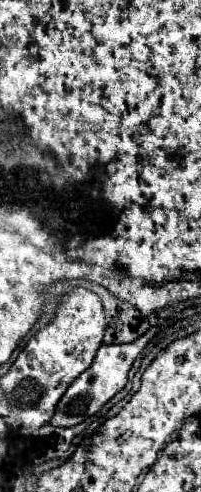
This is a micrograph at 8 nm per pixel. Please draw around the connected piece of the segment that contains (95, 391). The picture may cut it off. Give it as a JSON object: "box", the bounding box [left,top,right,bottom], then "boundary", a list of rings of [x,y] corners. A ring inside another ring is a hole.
{"box":[50,333,150,427],"boundary":[[[146,333],[144,337],[136,339],[134,343],[128,345],[102,345],[92,361],[92,365],[82,373],[80,379],[76,379],[68,389],[66,395],[62,395],[62,399],[58,401],[58,407],[50,419],[50,425],[54,427],[74,427],[78,423],[82,423],[86,417],[98,413],[102,409],[102,405],[106,401],[110,401],[118,391],[122,391],[122,387],[128,381],[128,371],[134,363],[134,359],[138,357],[138,353],[146,347],[150,335]]]}

